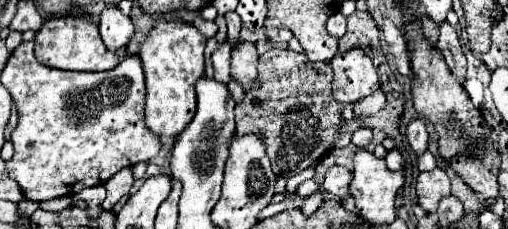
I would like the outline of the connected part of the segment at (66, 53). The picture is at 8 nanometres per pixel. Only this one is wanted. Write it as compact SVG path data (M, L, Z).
M60 16L48 18L42 28L36 32L36 58L44 66L64 68L64 70L84 70L84 72L102 72L112 70L118 64L118 56L108 52L104 46L98 26L92 20L84 20L80 16Z

